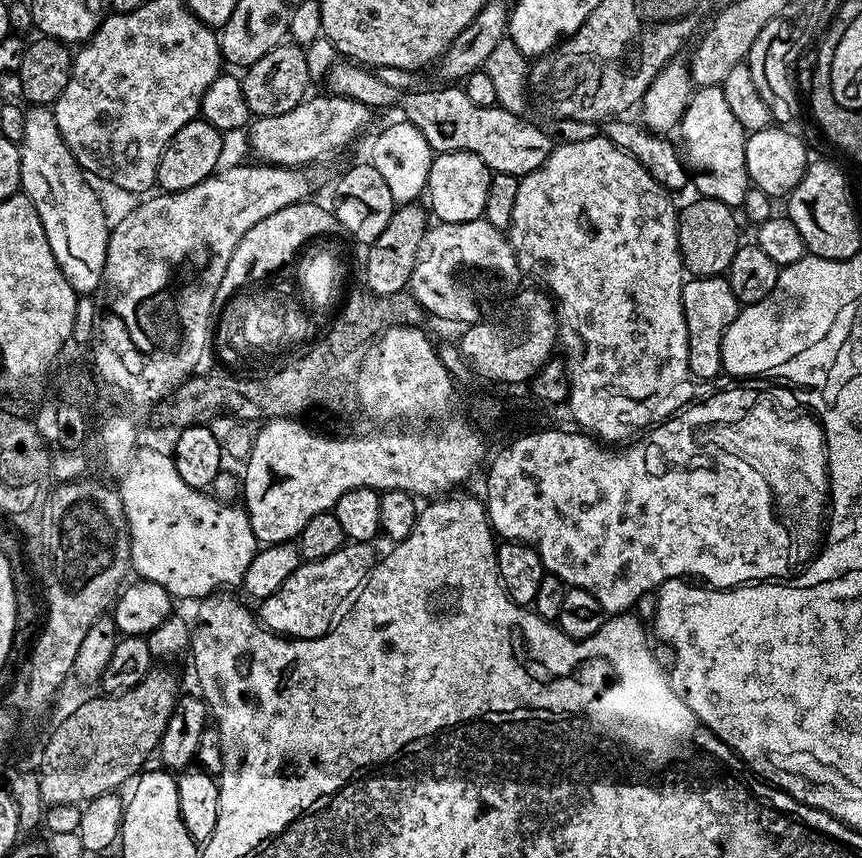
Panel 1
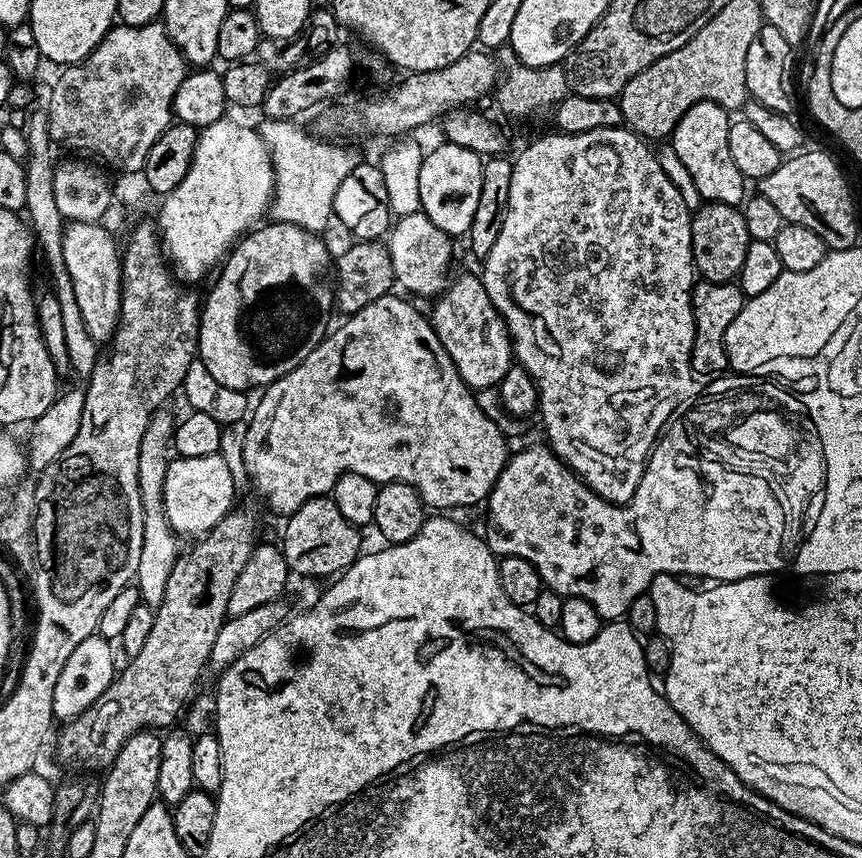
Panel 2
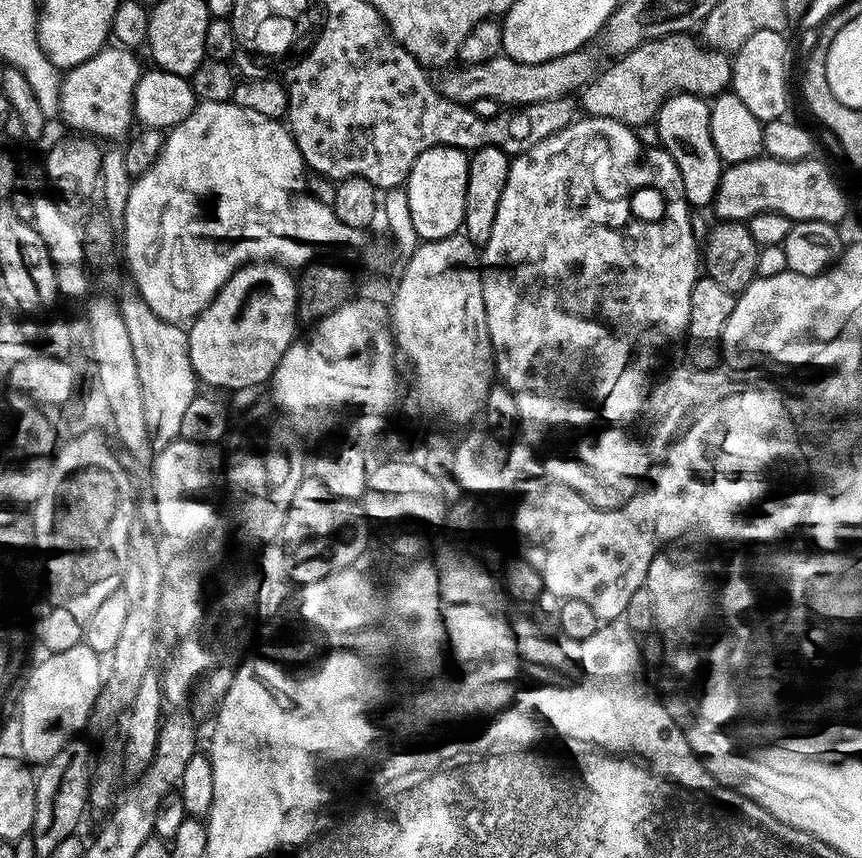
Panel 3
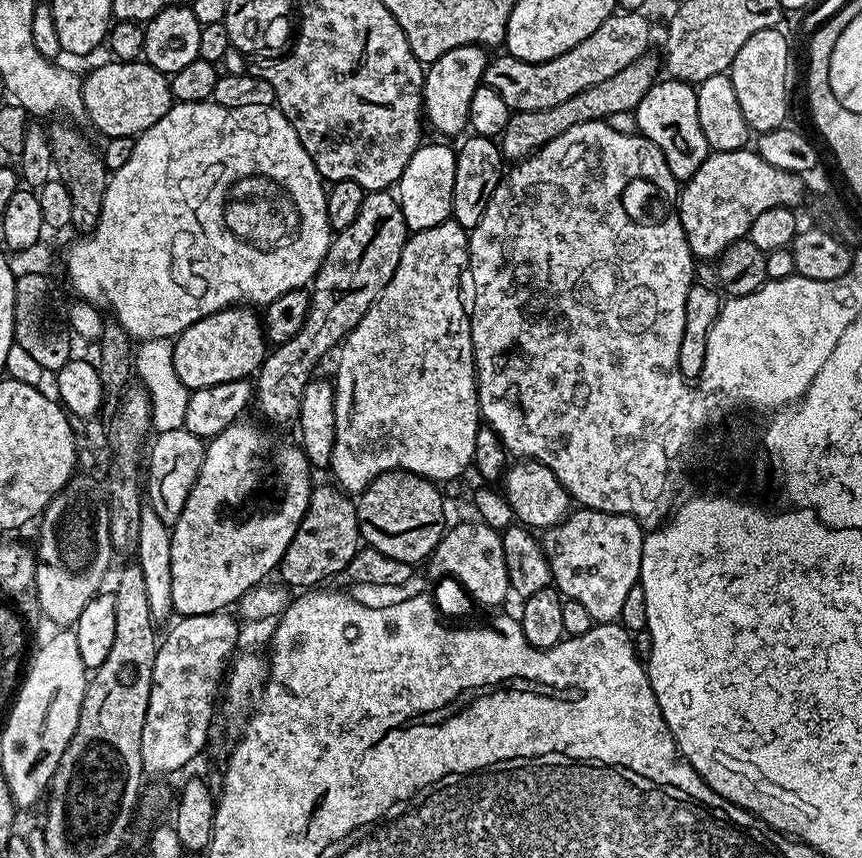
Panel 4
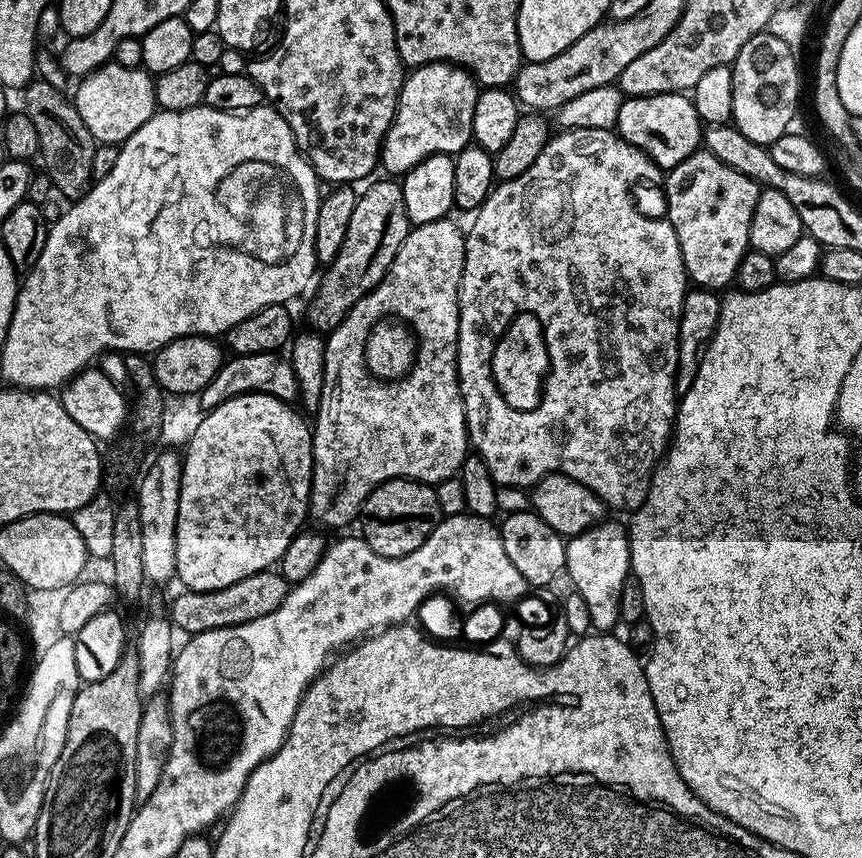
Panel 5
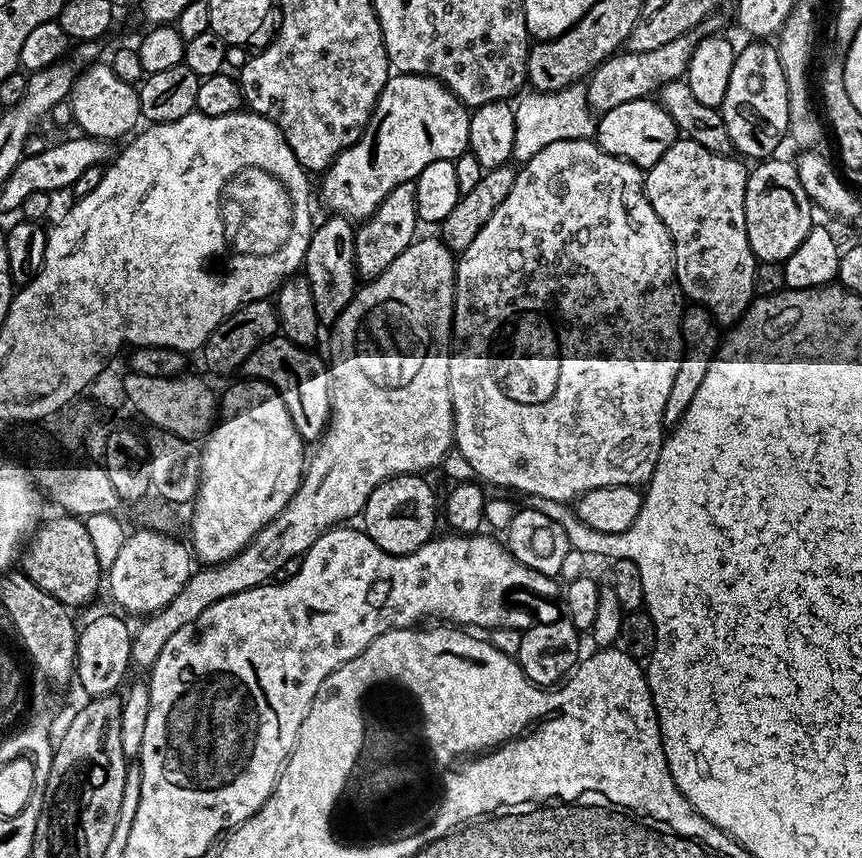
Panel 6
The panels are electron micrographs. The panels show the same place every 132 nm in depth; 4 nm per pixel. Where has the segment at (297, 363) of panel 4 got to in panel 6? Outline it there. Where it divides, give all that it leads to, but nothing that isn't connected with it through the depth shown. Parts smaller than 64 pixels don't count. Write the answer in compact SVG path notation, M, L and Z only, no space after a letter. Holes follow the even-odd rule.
M407 180L394 186L394 190L390 190L390 194L382 198L378 210L374 210L374 214L370 214L368 219L356 228L354 254L359 279L367 282L378 278L378 274L382 274L382 270L386 270L386 266L390 266L390 262L394 262L394 258L398 258L398 254L402 254L402 250L406 250L406 246L410 246L413 240L417 239L416 224L418 225L416 182Z

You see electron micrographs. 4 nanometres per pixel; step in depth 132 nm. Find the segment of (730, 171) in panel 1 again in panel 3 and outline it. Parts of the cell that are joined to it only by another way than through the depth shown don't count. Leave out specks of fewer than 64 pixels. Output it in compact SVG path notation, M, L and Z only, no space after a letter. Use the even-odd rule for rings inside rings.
M677 92L658 110L654 123L660 135L659 147L678 166L682 186L693 209L707 209L715 201L722 161L710 138L710 104L705 97Z

